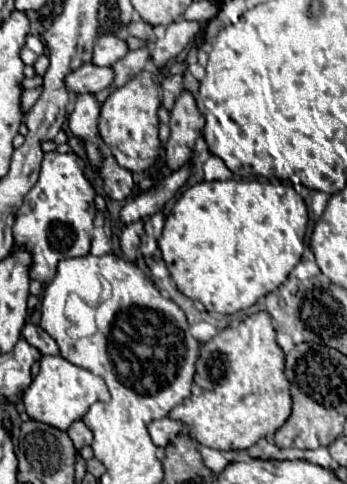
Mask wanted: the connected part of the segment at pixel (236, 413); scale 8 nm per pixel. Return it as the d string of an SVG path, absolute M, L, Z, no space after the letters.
M265 311L245 317L237 327L221 329L213 339L199 345L199 359L195 363L195 381L191 387L191 397L171 409L169 417L189 425L191 435L201 445L231 451L247 449L255 445L261 437L275 433L291 415L291 395L289 381L285 377L285 355L275 341L275 329L271 315Z

